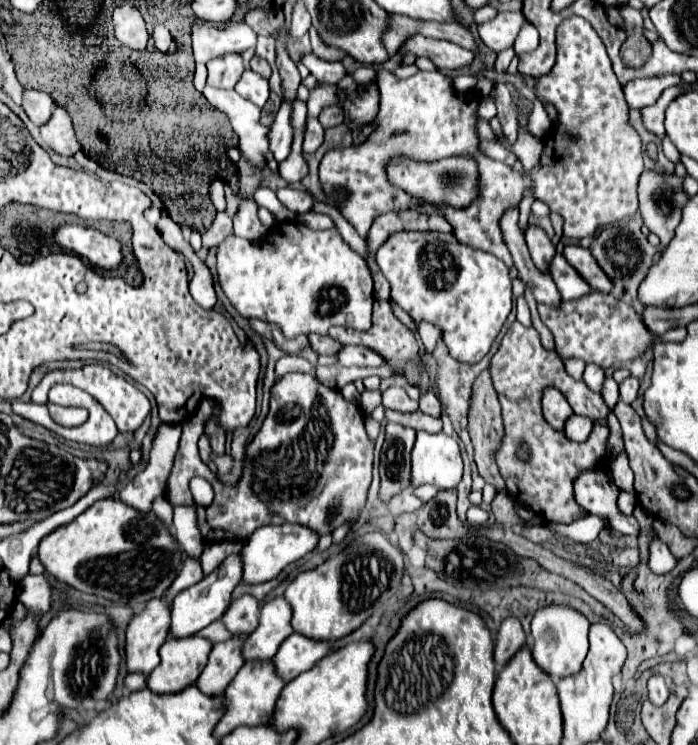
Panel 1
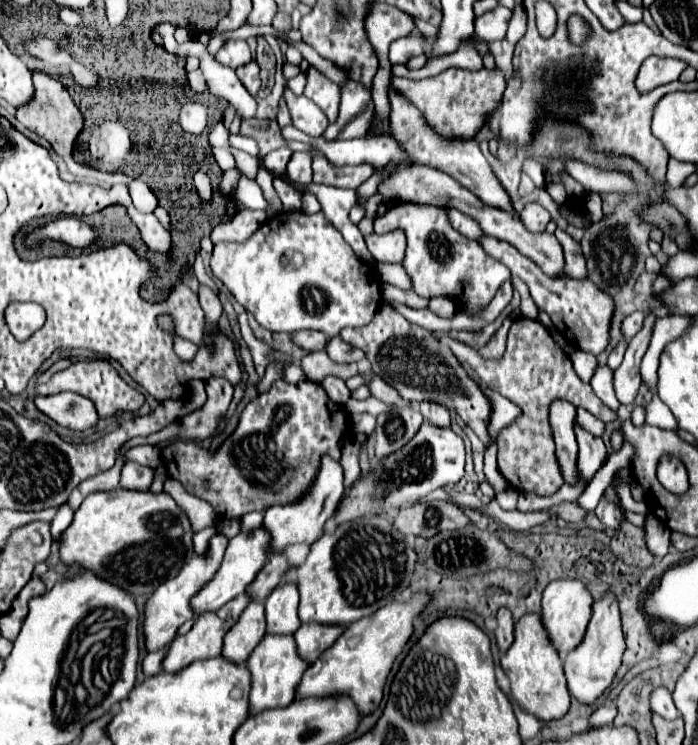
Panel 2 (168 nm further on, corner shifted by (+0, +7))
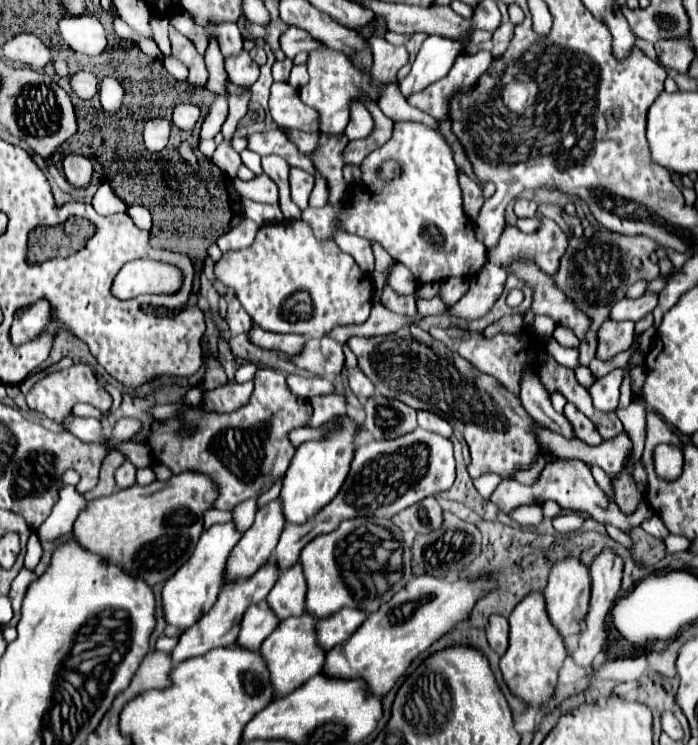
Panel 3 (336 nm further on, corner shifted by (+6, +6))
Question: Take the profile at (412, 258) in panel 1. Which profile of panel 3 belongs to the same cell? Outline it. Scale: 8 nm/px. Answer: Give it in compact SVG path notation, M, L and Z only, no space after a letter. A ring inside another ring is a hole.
M396 122L392 138L374 150L360 168L364 172L362 180L352 186L352 194L344 208L324 206L306 208L302 212L302 220L314 228L316 238L330 240L334 232L332 220L340 214L346 232L362 238L376 238L420 284L438 282L450 276L474 276L484 268L488 262L486 246L474 238L472 220L462 210L462 192L452 150L436 130L416 122ZM388 158L400 162L402 176L384 182L376 176L376 168Z

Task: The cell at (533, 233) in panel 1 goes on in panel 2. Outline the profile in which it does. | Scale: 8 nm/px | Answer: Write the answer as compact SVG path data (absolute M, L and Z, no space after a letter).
M528 203L520 211L520 217L522 217L522 223L526 225L526 229L530 229L532 233L544 231L550 221L550 213L540 203Z

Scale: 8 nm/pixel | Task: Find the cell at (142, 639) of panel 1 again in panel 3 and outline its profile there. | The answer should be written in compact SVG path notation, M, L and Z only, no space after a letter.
M232 522L214 524L202 532L188 562L182 564L178 568L178 572L164 582L162 612L164 612L166 624L178 626L178 628L188 628L196 622L196 618L200 618L202 614L206 614L212 608L212 604L216 602L216 596L222 588L222 574L224 574L226 558L238 540L240 540L240 532L236 532Z

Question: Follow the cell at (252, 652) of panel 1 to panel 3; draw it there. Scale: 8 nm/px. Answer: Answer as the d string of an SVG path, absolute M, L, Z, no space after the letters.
M294 564L292 568L284 570L278 576L274 588L266 596L266 602L278 620L286 620L290 616L302 616L304 598L306 598L306 580L300 564Z

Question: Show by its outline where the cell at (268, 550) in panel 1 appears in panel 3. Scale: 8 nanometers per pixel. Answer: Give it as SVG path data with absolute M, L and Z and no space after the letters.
M344 418L342 426L336 432L332 432L328 438L304 442L296 448L296 454L284 476L282 492L280 492L280 502L282 502L286 522L294 522L294 524L308 522L312 514L316 514L322 506L326 506L338 494L350 470L356 428L358 428L356 422L352 422L350 418Z

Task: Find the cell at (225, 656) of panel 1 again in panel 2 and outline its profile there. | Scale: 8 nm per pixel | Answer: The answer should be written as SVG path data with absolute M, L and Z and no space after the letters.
M254 601L242 611L238 623L226 633L222 655L234 663L246 663L246 659L250 657L250 653L262 641L264 635L266 635L264 605Z

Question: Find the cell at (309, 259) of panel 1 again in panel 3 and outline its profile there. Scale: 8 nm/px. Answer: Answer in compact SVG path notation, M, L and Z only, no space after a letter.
M304 220L262 226L248 250L222 252L222 258L214 264L214 274L216 280L234 290L252 322L268 332L292 332L306 338L322 338L336 326L364 324L372 308L374 288L370 276L362 272L354 258L350 254L344 254L334 242L318 242L318 238L312 234L312 228Z

